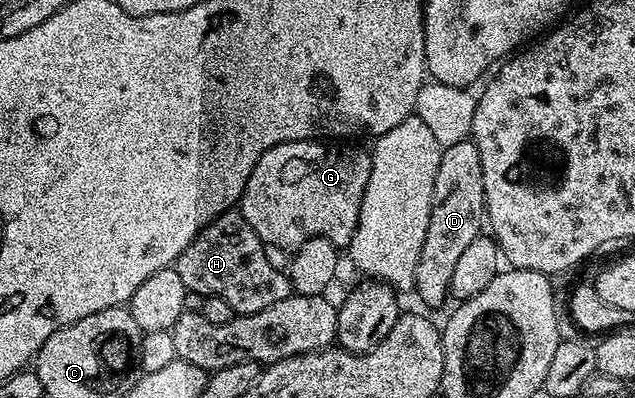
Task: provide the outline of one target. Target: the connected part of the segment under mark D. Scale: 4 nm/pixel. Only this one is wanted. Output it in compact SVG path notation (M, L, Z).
M473 140L445 147L440 160L440 168L436 168L436 183L433 185L432 204L430 206L428 232L424 246L420 252L420 259L416 264L416 280L414 292L428 306L438 306L449 297L452 271L456 268L456 261L461 253L478 238L484 228L485 200L483 168L480 165L480 152Z

